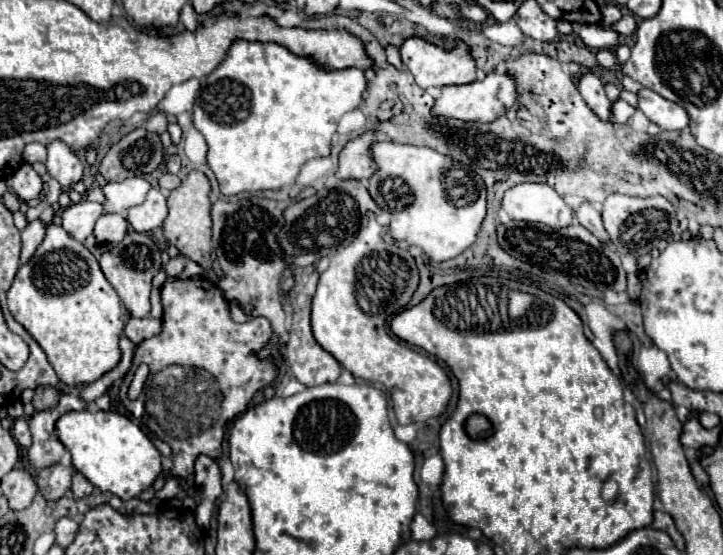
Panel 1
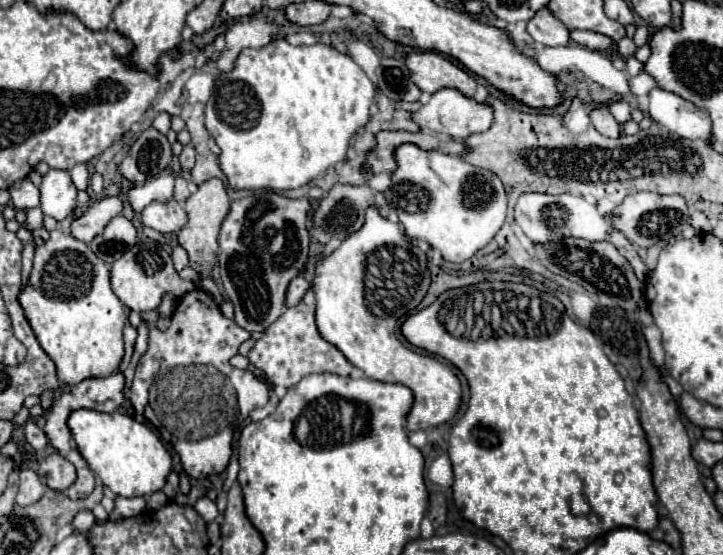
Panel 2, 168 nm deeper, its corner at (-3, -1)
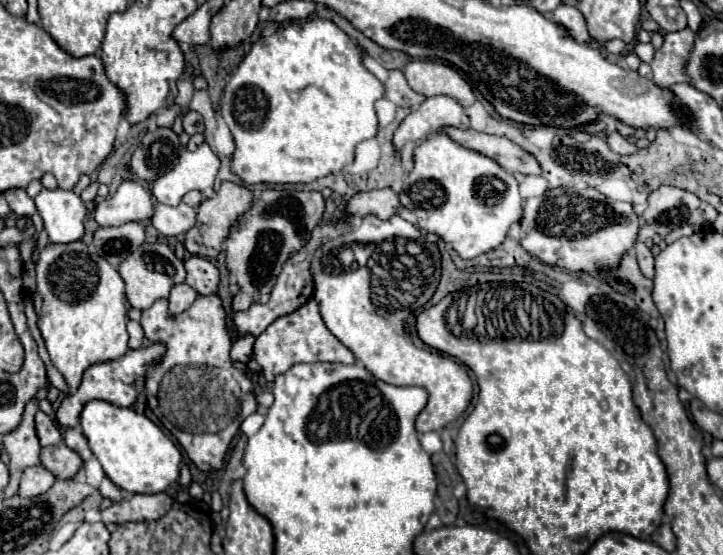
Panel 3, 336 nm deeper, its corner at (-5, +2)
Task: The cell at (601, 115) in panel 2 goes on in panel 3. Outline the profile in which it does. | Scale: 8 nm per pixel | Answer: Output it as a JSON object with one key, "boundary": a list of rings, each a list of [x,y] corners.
{"boundary":[[[616,132],[614,134],[608,134],[606,142],[612,148],[612,152],[616,152],[616,154],[636,154],[636,150],[638,150],[634,144],[630,144],[626,138],[622,138]]]}

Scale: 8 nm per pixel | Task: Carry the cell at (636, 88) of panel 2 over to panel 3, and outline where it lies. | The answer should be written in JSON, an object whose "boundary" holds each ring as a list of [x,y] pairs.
{"boundary":[[[684,28],[680,32],[670,32],[664,36],[664,44],[660,50],[656,50],[656,56],[652,60],[652,78],[658,86],[670,88],[678,82],[690,82],[690,78],[684,72],[684,66],[688,62],[688,54],[694,46],[694,32],[690,28]]]}

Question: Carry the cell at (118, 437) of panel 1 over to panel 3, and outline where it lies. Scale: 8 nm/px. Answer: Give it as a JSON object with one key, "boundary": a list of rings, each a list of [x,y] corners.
{"boundary":[[[92,400],[82,410],[80,426],[106,476],[118,488],[132,494],[158,494],[178,480],[182,460],[180,450],[150,418],[136,414],[132,408]]]}

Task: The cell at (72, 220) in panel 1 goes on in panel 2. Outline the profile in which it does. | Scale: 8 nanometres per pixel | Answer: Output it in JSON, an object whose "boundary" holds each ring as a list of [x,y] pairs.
{"boundary":[[[104,197],[100,201],[94,201],[80,217],[76,217],[70,225],[72,237],[90,243],[102,229],[108,225],[108,221],[116,215],[120,215],[124,203],[118,197]]]}

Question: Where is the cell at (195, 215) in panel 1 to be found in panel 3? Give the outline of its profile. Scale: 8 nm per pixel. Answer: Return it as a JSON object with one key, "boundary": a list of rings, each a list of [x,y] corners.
{"boundary":[[[222,182],[220,190],[216,192],[214,198],[208,198],[200,204],[198,208],[198,220],[196,226],[192,230],[186,232],[184,238],[184,248],[194,254],[194,256],[204,256],[204,258],[214,258],[220,254],[222,250],[222,242],[224,238],[228,238],[228,230],[232,228],[232,224],[236,222],[236,218],[244,212],[250,210],[254,198],[252,192],[246,186],[238,186],[234,182]]]}

